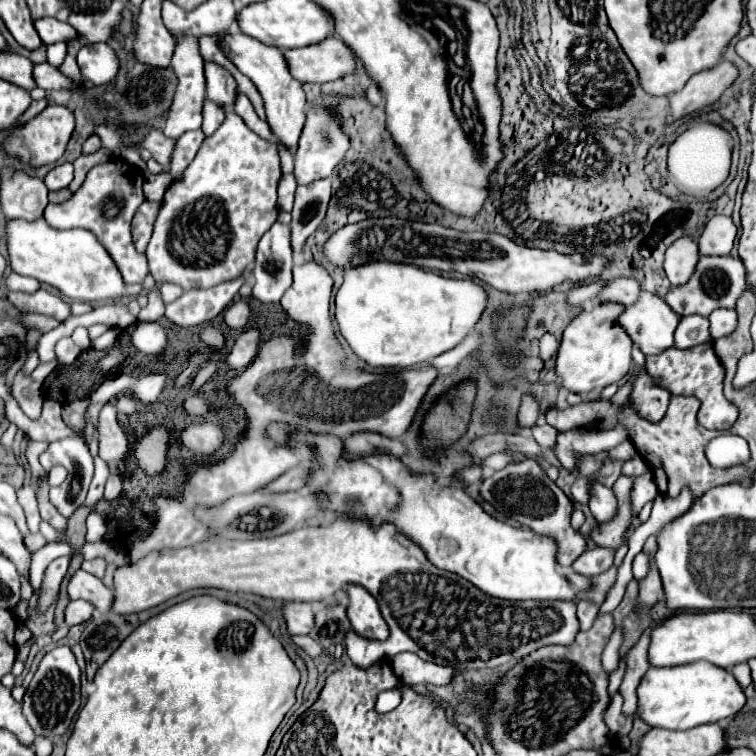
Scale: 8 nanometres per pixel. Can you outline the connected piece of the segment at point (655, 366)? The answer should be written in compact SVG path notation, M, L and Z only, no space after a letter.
M711 342L699 344L695 348L687 348L687 350L669 348L667 352L661 352L657 356L647 356L645 368L647 368L647 374L651 376L653 384L665 388L669 394L699 398L705 428L729 430L735 424L737 408L733 404L729 404L723 396L723 366L719 364Z

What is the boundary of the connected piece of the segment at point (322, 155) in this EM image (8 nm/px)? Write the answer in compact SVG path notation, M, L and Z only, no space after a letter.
M309 108L306 112L306 121L298 141L298 148L294 154L293 174L297 184L311 184L319 178L329 178L333 168L339 164L343 154L349 148L349 138L339 128L339 120L327 108Z

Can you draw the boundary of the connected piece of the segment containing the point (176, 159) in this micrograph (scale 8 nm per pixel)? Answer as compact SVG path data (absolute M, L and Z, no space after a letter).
M203 130L185 132L185 134L177 140L175 154L173 154L173 162L171 162L171 168L169 168L169 172L173 174L175 180L183 174L183 170L187 168L187 164L195 158L195 154L197 154L199 146L203 144L203 140L205 140Z

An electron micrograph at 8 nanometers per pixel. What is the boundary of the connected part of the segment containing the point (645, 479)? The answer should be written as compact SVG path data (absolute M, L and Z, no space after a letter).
M647 472L647 474L643 474L643 476L639 476L639 478L635 480L635 486L633 486L633 492L631 492L635 520L633 520L631 524L630 531L635 530L637 526L639 526L639 518L637 518L639 510L641 510L649 500L653 500L657 494L659 494L659 490L657 490L657 486L655 486L655 480L653 480L653 474L651 474L651 472Z

